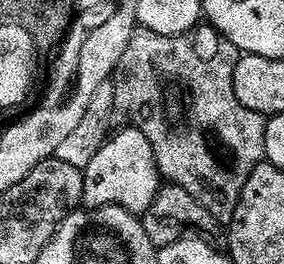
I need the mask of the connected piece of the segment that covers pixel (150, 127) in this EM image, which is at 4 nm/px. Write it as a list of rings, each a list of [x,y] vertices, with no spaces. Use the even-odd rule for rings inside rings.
[[[207,21],[180,35],[163,35],[154,33],[154,29],[137,26],[122,52],[124,63],[118,63],[111,77],[114,103],[120,103],[124,111],[132,111],[132,67],[136,67],[136,75],[157,75],[162,81],[177,79],[184,83],[188,90],[186,107],[196,107],[196,115],[200,115],[208,127],[216,123],[220,139],[236,151],[236,167],[232,167],[232,175],[216,171],[216,163],[212,163],[208,155],[192,151],[192,139],[176,139],[176,129],[170,126],[170,119],[156,119],[156,111],[140,111],[140,115],[136,115],[141,133],[146,136],[146,141],[150,141],[150,149],[154,149],[154,161],[160,170],[161,180],[186,189],[198,205],[210,209],[212,216],[221,221],[231,219],[242,185],[246,185],[246,177],[250,177],[258,164],[265,162],[268,119],[254,109],[246,109],[234,93],[234,65],[240,56],[236,46]]]

